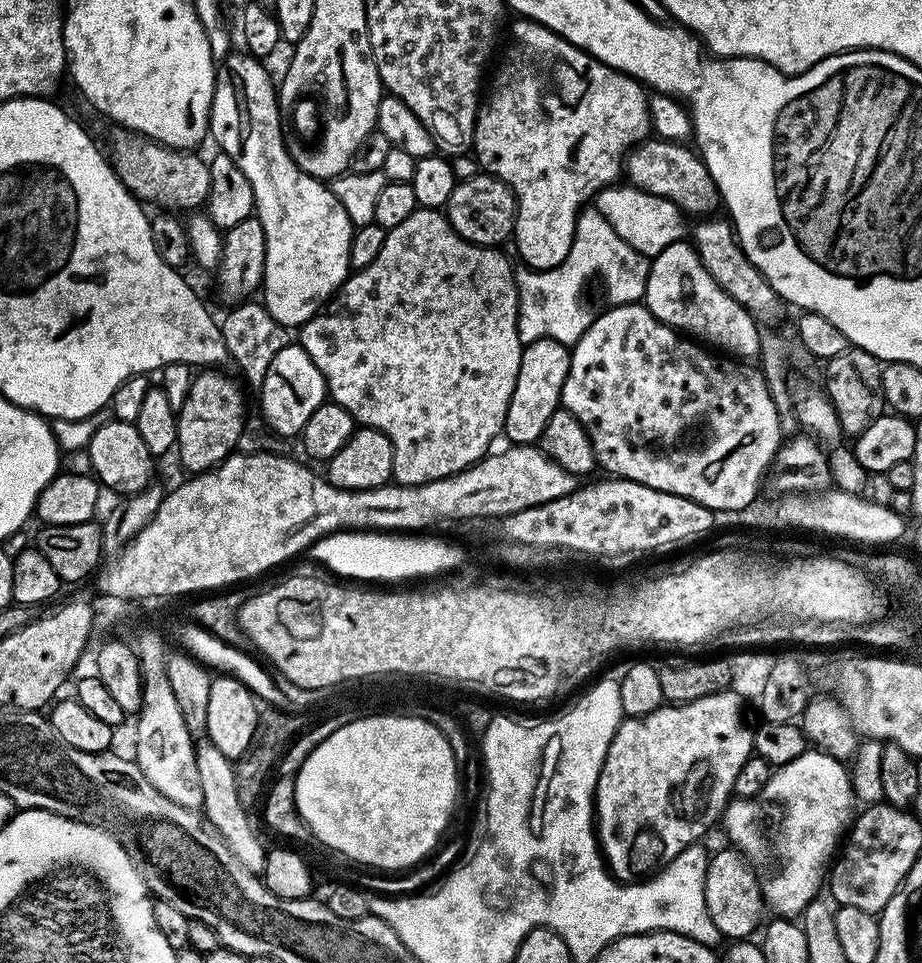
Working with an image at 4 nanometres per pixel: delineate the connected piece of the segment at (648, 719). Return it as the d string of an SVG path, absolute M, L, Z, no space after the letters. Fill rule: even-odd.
M725 690L722 692L715 692L710 694L706 698L698 698L692 700L689 704L668 704L667 706L661 706L658 710L654 710L650 714L645 716L629 716L625 718L622 723L618 726L618 730L614 734L614 738L610 742L610 750L606 754L606 762L602 768L602 774L598 778L598 786L596 787L596 799L594 801L594 827L598 833L598 839L600 842L600 850L604 853L605 861L608 865L608 869L616 878L622 882L632 882L637 878L648 878L653 875L657 870L667 866L672 859L678 854L682 854L691 844L703 841L704 835L711 830L712 827L717 827L718 821L724 815L724 809L728 807L730 801L733 799L734 793L732 787L734 782L738 778L738 770L742 770L742 766L748 761L749 756L753 755L754 752L754 728L753 725L748 725L748 720L744 717L744 700L739 696L738 693L732 692L733 690Z

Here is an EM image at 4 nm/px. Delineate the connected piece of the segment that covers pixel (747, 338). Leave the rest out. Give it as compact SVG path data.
M691 243L668 245L657 256L651 257L642 303L663 324L713 349L721 348L716 350L729 357L748 362L753 359L751 356L761 355L761 325L737 300L730 298L714 278L710 278Z

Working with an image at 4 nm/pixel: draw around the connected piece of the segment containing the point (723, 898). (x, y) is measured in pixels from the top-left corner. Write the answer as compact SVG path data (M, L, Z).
M735 846L727 847L721 852L711 853L706 870L706 910L714 926L718 926L721 937L732 942L743 941L752 936L750 934L756 927L761 927L765 919L766 901L757 869L752 861Z

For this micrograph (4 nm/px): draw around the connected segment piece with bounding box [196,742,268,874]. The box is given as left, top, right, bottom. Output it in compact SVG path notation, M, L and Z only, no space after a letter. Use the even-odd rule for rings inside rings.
M204 742L196 749L196 761L200 767L202 792L204 794L203 815L218 829L224 841L233 850L235 857L253 874L263 873L267 849L258 838L249 818L247 807L240 802L236 785L236 770L228 757L223 756L211 742Z

